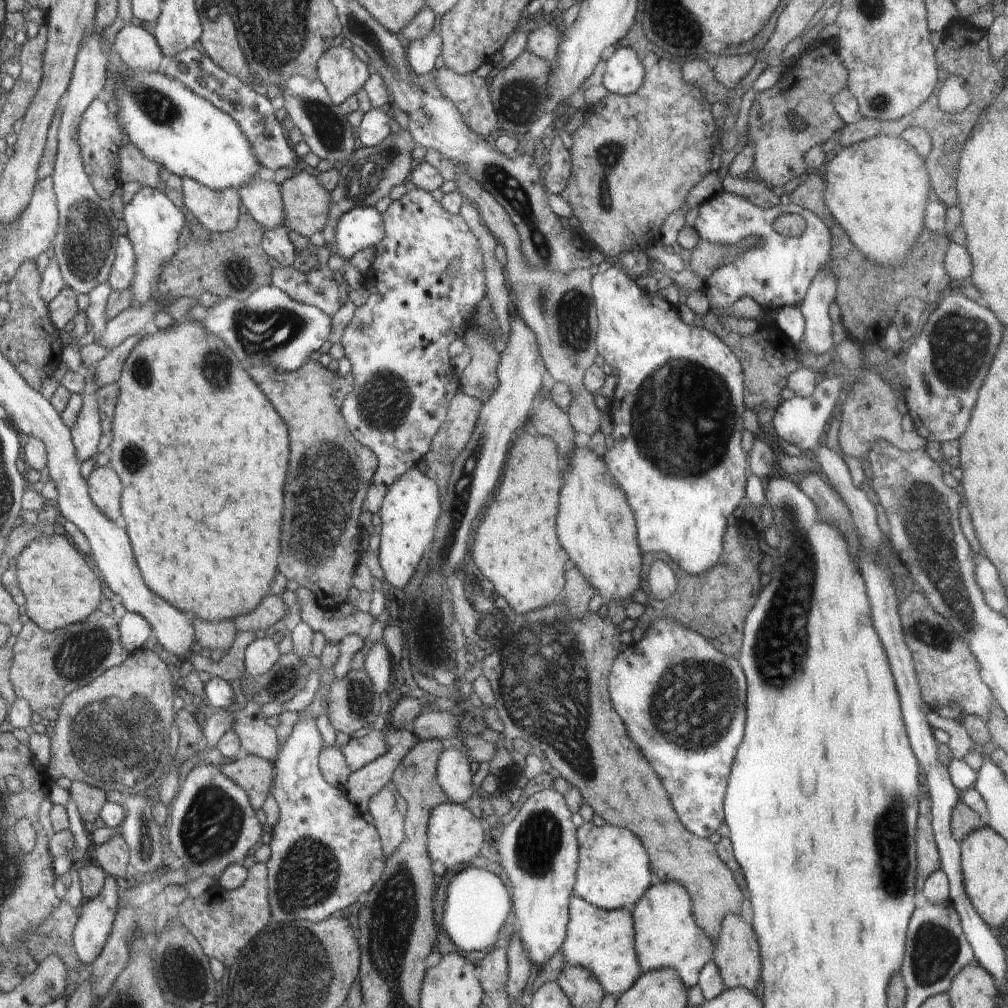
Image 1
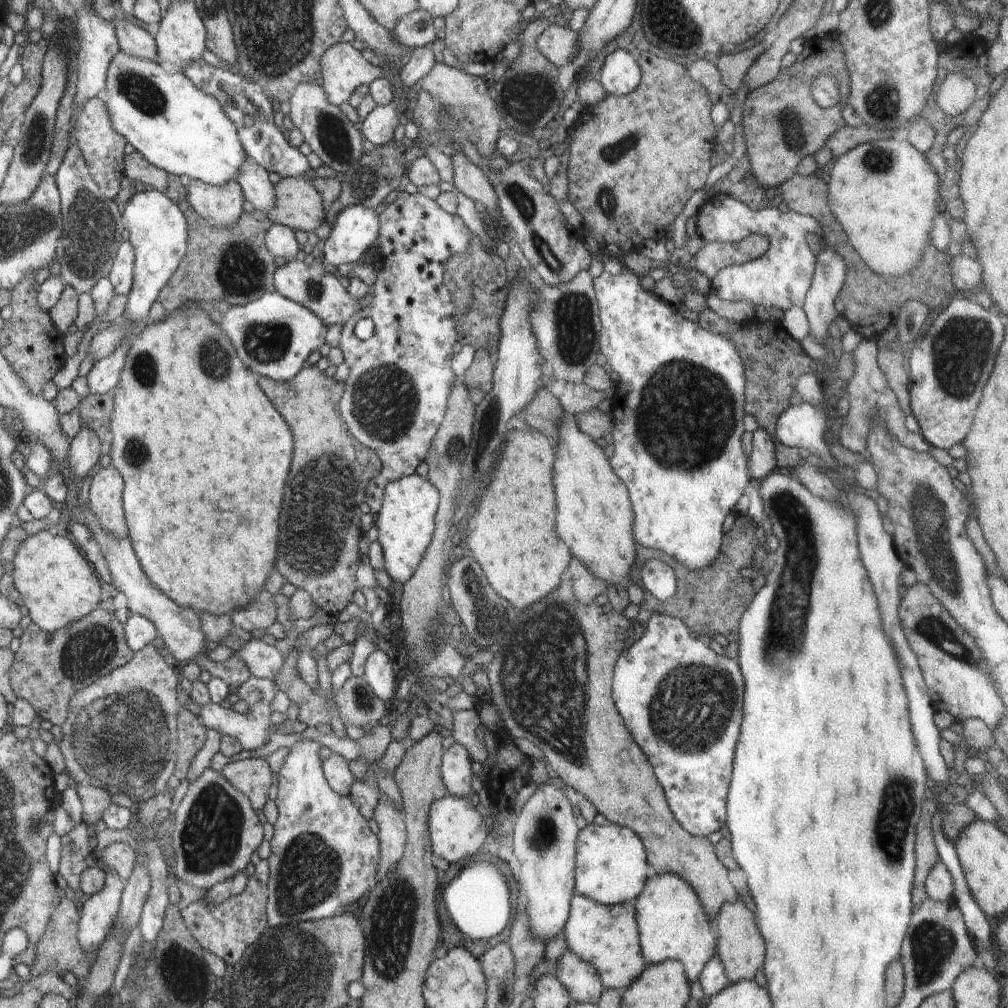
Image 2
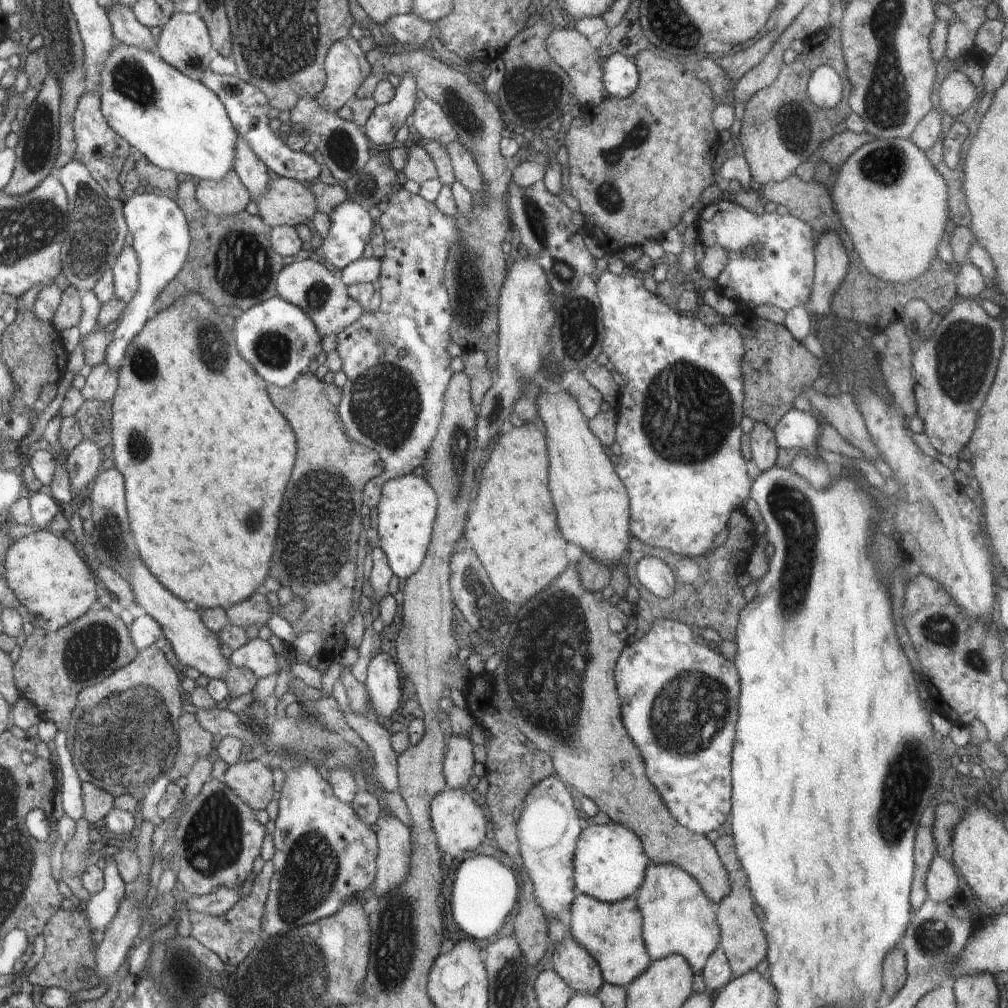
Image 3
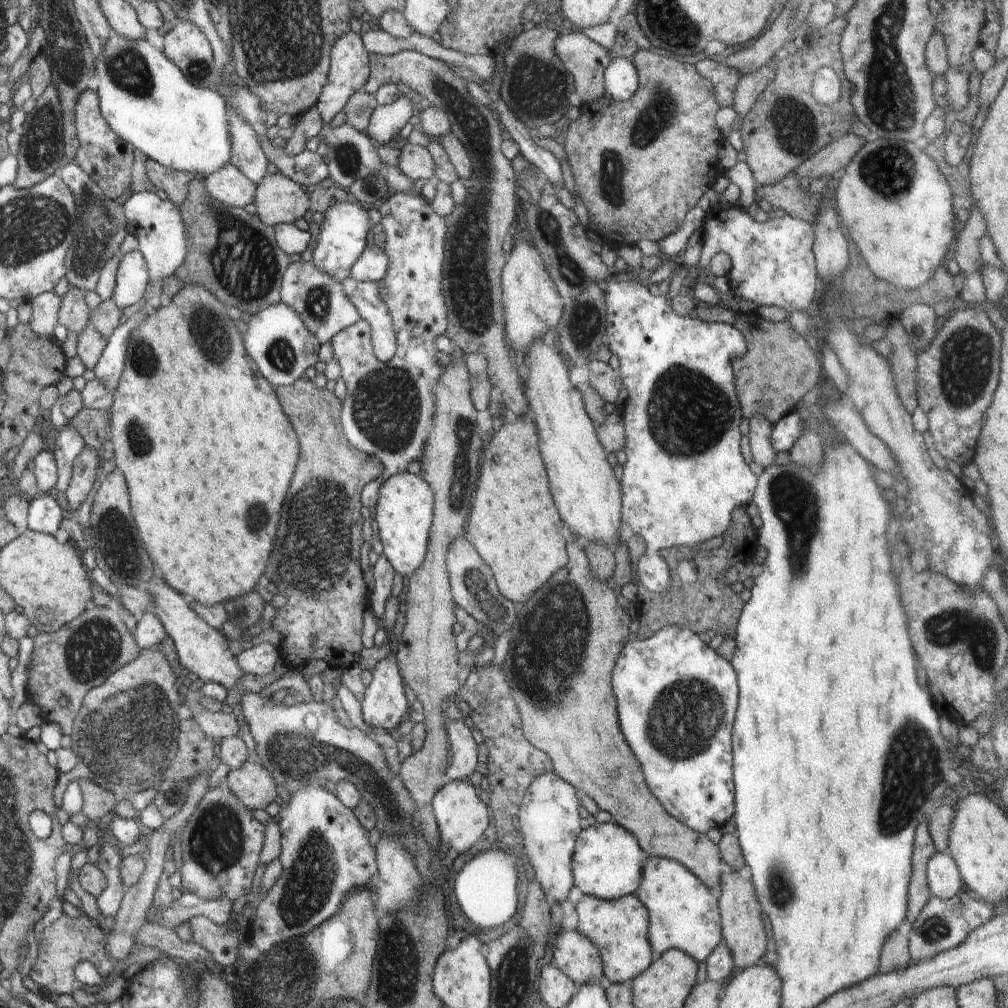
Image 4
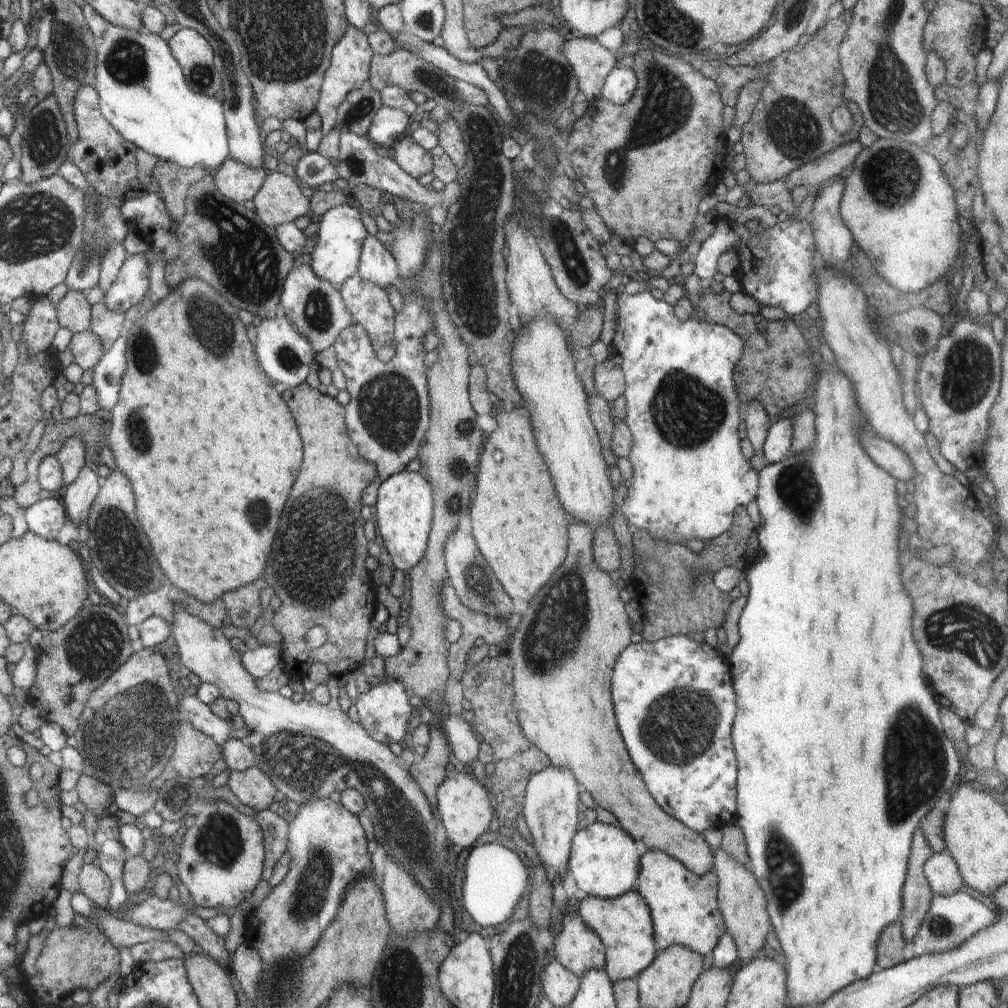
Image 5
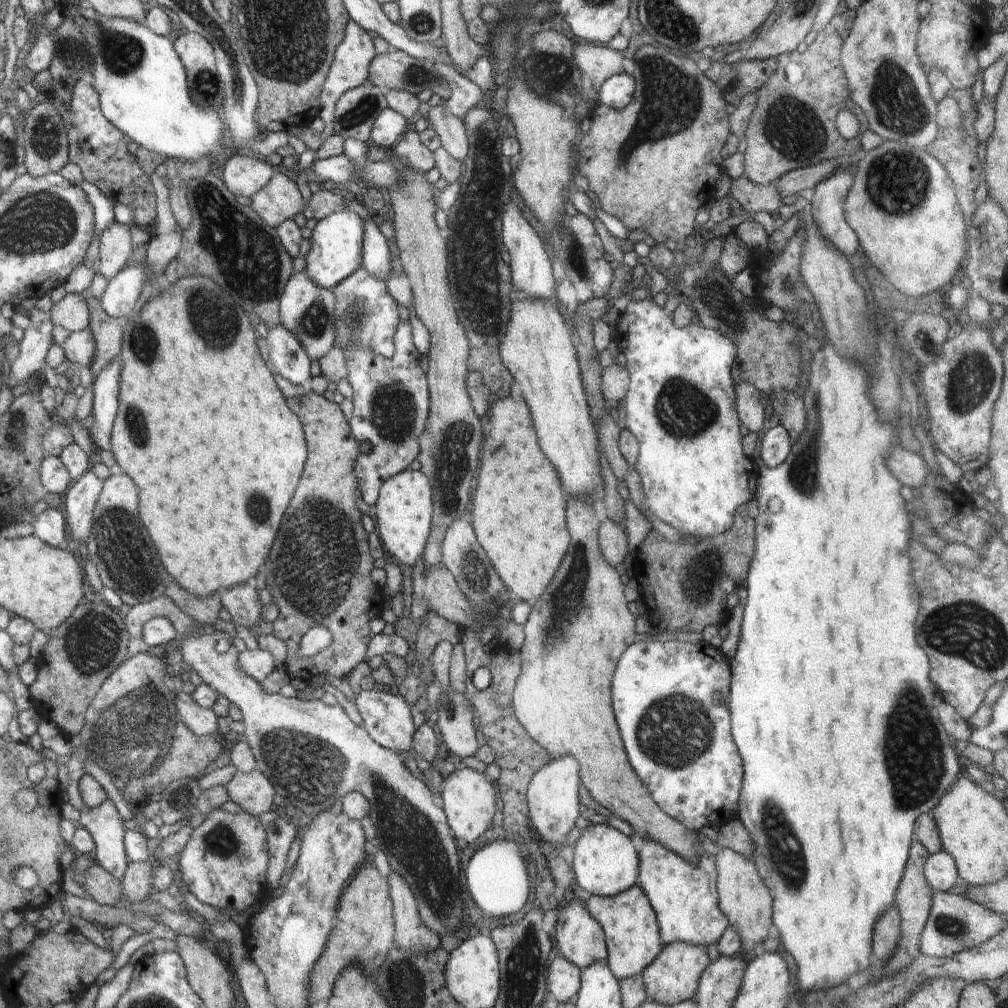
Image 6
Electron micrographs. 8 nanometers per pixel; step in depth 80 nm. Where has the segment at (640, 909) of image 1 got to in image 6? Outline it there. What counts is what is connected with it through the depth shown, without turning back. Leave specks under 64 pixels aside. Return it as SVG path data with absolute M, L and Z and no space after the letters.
M646 839L642 850L638 853L637 885L644 891L656 913L661 941L664 945L680 941L686 944L708 946L711 942L719 941L724 931L730 926L728 917L724 916L719 907L715 858L704 851L702 846L698 850L700 850L699 857L691 863L672 849L664 847L662 843Z

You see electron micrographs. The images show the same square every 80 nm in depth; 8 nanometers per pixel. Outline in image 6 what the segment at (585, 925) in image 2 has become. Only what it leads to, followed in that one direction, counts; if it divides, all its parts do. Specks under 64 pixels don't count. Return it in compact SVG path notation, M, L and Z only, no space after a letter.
M636 884L614 896L592 895L585 905L602 925L607 944L606 959L614 976L617 979L642 976L643 970L658 956L664 945L656 913L644 891Z

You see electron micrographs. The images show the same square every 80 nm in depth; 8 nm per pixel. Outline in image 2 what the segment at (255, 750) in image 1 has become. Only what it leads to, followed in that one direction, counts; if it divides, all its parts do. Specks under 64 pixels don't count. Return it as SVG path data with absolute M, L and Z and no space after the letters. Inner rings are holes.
M252 675L238 689L236 697L240 697L248 703L248 714L240 714L229 708L228 704L214 704L212 702L195 708L201 723L207 729L214 729L223 735L236 738L244 750L258 750L268 743L270 734L270 715L273 713L270 704L274 700L277 689L275 682L269 678L258 678ZM269 733L269 735L268 735Z

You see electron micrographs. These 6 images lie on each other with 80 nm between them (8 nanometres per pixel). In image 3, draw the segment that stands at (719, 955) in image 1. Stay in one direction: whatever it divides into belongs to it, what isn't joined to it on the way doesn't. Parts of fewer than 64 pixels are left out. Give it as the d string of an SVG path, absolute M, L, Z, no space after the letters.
M730 881L726 896L717 904L717 921L721 932L721 944L730 968L738 976L756 969L758 963L767 957L769 944L762 928L762 920L754 913L754 900L748 884Z

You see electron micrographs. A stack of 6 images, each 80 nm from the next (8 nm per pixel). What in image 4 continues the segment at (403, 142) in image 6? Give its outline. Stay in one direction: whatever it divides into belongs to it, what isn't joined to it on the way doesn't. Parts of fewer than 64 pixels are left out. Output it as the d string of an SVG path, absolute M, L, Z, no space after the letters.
M406 143L400 149L397 167L414 180L430 180L435 174L435 162L426 147Z

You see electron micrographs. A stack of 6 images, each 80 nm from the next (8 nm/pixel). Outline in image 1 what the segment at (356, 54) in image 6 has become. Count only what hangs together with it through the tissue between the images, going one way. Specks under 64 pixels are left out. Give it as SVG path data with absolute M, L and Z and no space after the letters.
M340 45L330 48L320 56L318 74L318 80L324 84L331 102L341 106L364 87L372 71L350 48Z

